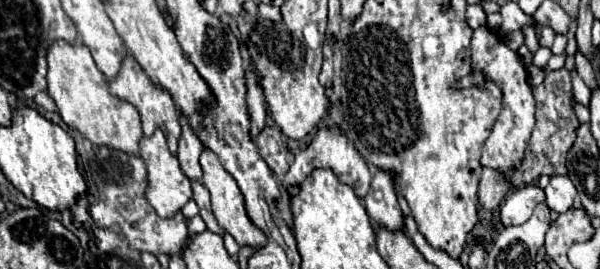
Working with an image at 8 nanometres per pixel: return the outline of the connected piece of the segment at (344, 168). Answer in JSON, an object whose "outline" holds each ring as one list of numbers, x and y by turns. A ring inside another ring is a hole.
{"outline":[[319,130,317,136,315,136,315,140,313,140,305,150,301,150,301,152,295,156,289,172,285,174,283,190,287,190,289,196,295,196,295,192,299,192,299,184,303,184,303,180,305,180,315,168,329,168,329,170,333,170,335,176,337,176,343,184,351,186,359,198,363,198,363,196,367,194,367,188,369,188,369,184,371,184,371,174,369,174,369,168,367,168,365,160,363,160,363,158,359,156,359,152,347,142,347,136,343,136,343,134,337,132,337,130]]}

